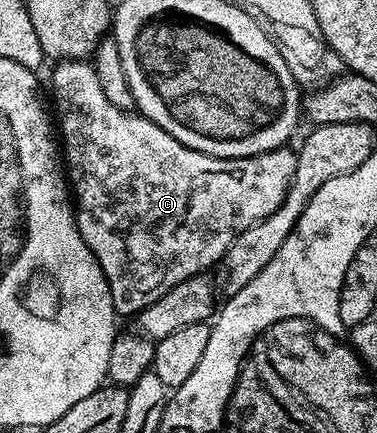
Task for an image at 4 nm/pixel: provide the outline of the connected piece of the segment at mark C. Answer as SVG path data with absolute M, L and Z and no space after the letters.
M87 60L57 61L51 67L53 68L52 101L56 104L54 117L58 122L59 136L62 138L62 161L66 166L66 177L74 190L74 208L78 231L82 235L82 239L86 239L86 247L90 247L90 251L94 251L94 255L106 275L106 283L110 287L110 295L117 314L135 315L141 313L143 309L150 307L150 303L162 299L162 295L166 295L166 291L170 291L170 287L178 287L178 283L182 283L186 279L207 274L211 265L219 266L239 233L246 231L255 221L266 219L271 213L278 211L278 207L283 203L296 170L297 150L295 148L275 149L253 157L211 157L202 151L194 151L190 147L178 143L178 139L174 139L166 131L162 131L162 127L158 127L151 119L139 112L114 107L114 103L110 103L110 99L106 99L102 87L98 87L95 64L89 63Z

